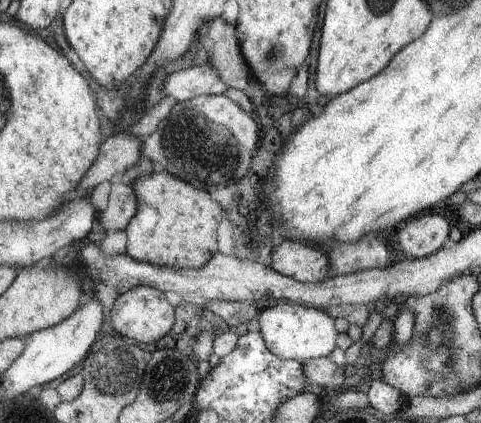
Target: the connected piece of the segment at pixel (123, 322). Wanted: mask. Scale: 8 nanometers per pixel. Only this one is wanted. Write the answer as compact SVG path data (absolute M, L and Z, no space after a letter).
M143 285L128 289L115 299L110 322L113 332L117 330L119 336L125 336L137 342L153 343L163 338L173 328L175 316L173 316L173 306L167 302L163 291Z

